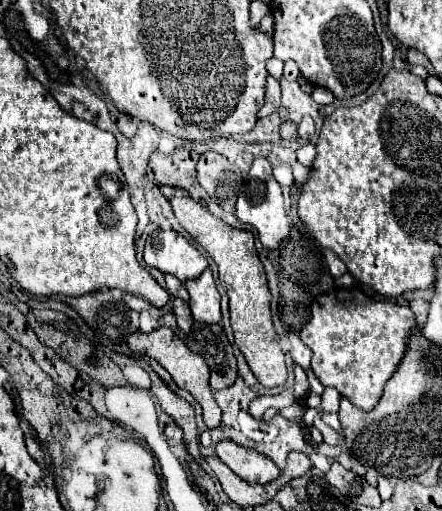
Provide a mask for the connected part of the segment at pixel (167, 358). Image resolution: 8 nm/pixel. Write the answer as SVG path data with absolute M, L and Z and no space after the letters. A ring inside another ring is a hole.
M161 326L161 328L153 330L153 332L149 332L149 334L135 332L135 334L131 334L127 338L127 346L133 352L137 352L137 354L141 352L141 354L157 360L171 374L171 378L175 380L175 384L179 388L187 390L201 404L201 408L203 408L203 420L205 420L205 424L207 424L209 430L219 426L219 422L221 422L221 408L213 400L213 392L211 392L211 386L209 386L209 366L207 366L207 362L199 354L191 352L187 348L187 344L183 340L179 340L169 326Z

